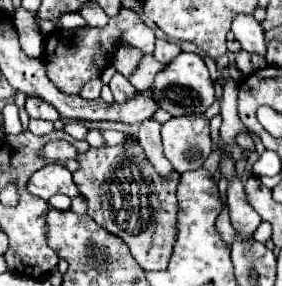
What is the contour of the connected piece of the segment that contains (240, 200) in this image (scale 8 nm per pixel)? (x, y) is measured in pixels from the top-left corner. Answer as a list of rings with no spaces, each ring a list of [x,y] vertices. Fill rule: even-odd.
[[[238,176],[228,184],[228,206],[230,206],[230,220],[236,230],[236,234],[250,236],[260,224],[260,216],[252,210],[252,206],[246,200],[244,184]]]

